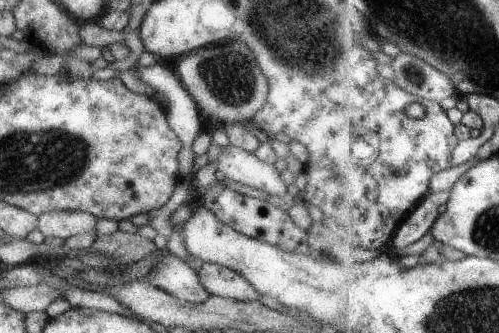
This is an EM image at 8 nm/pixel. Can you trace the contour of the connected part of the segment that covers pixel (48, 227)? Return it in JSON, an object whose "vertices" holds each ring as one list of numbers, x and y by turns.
{"vertices":[[53,210,38,217,37,229,46,237,64,241,83,232,95,232,97,218,87,212]]}

